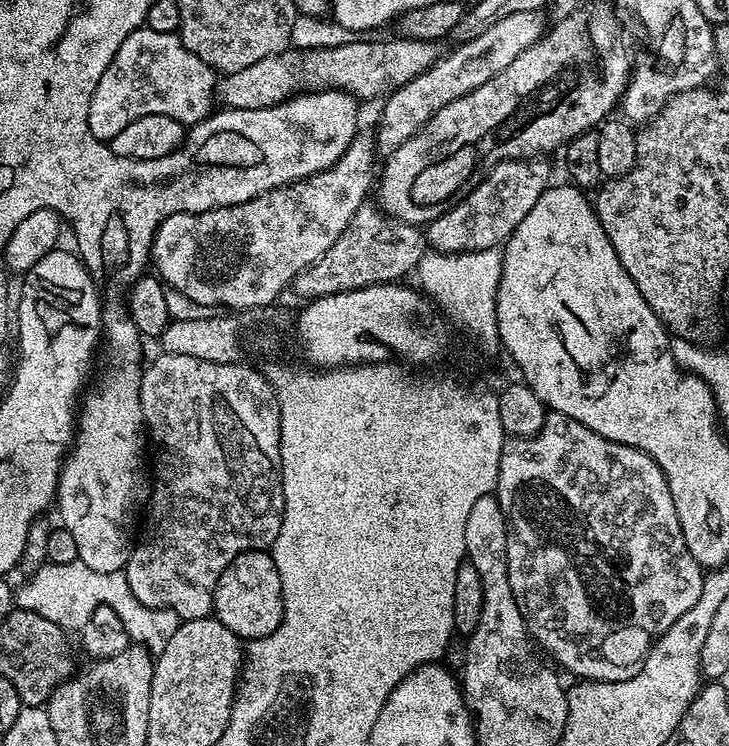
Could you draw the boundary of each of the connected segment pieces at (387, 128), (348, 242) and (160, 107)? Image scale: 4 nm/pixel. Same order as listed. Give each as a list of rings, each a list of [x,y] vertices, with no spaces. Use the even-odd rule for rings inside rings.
[[[536,11],[498,18],[478,38],[457,43],[453,52],[445,51],[434,62],[434,66],[418,74],[418,78],[410,78],[410,82],[391,93],[383,101],[385,104],[380,112],[380,125],[374,131],[375,151],[387,158],[394,150],[398,150],[398,146],[402,146],[402,142],[421,132],[432,115],[442,110],[442,106],[478,90],[480,86],[502,74],[502,70],[506,70],[506,66],[510,66],[510,62],[514,62],[514,58],[518,58],[522,50],[528,50],[543,38],[546,31],[544,15],[543,11]]]
[[[365,202],[362,206],[358,206],[354,218],[350,218],[350,222],[346,226],[346,230],[342,230],[342,234],[338,234],[334,246],[330,246],[330,250],[326,250],[326,254],[322,254],[322,258],[318,258],[318,262],[302,269],[292,279],[290,288],[291,291],[294,290],[301,296],[301,301],[307,302],[330,294],[349,292],[375,284],[400,282],[405,279],[404,275],[407,272],[408,275],[415,273],[418,262],[423,258],[425,251],[426,236],[417,225],[407,224],[398,218],[387,216],[375,203]]]
[[[142,27],[134,30],[118,46],[114,62],[106,66],[94,98],[88,107],[88,125],[94,138],[110,142],[130,122],[150,114],[174,118],[191,126],[204,120],[214,108],[214,69],[198,54],[190,54],[177,33],[158,34],[158,30]]]

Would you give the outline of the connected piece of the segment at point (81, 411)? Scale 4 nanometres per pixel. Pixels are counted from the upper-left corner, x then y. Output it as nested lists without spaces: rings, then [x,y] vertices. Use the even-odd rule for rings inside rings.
[[[116,300],[110,301],[109,304],[107,301],[103,305],[102,332],[102,356],[105,356],[108,361],[105,362],[96,385],[94,380],[79,401],[76,439],[70,454],[64,457],[64,465],[60,468],[58,508],[60,504],[63,531],[68,532],[78,546],[77,561],[90,566],[91,570],[118,572],[127,569],[128,559],[132,557],[138,521],[146,504],[144,487],[147,484],[149,487],[150,484],[150,468],[146,463],[144,411],[140,397],[140,380],[144,376],[144,368],[142,363],[140,364],[142,337],[136,329],[136,321],[130,315],[129,309],[125,305],[123,308]]]

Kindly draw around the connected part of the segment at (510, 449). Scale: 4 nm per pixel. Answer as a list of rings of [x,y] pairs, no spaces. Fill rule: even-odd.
[[[549,411],[542,430],[536,436],[505,439],[494,495],[508,520],[510,590],[514,590],[514,598],[522,610],[529,637],[539,647],[541,644],[570,675],[576,676],[572,678],[606,682],[634,678],[657,638],[670,630],[670,626],[674,626],[674,622],[678,622],[678,618],[682,618],[682,614],[686,614],[694,602],[698,602],[706,575],[705,569],[700,567],[686,546],[682,526],[678,522],[678,510],[674,510],[674,498],[664,471],[642,450],[622,442],[610,442],[610,438],[602,438],[602,434],[594,434],[594,430],[582,426],[582,422],[574,422],[574,418],[566,418],[566,414],[561,412]]]

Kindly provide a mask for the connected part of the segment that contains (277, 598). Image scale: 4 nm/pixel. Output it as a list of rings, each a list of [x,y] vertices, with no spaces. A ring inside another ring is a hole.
[[[267,551],[238,554],[238,558],[234,558],[230,566],[226,566],[222,578],[218,578],[212,606],[216,619],[222,622],[222,626],[226,626],[226,630],[234,630],[234,634],[240,637],[241,641],[251,642],[274,634],[284,617],[284,607],[282,606],[282,578],[278,578],[278,566],[274,566],[272,555]]]

